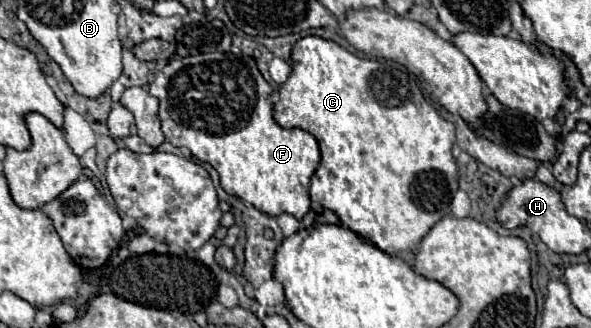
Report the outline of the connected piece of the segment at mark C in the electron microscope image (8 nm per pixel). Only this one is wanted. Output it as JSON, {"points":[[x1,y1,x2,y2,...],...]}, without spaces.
{"points":[[319,36,301,38,293,46,291,60,293,72,279,88,281,100,273,108,273,118,279,126,301,128,319,142,321,162,311,176,311,200,335,212,343,226,387,254,417,250,433,224,451,210,453,190,457,190,457,164,451,154,455,126,443,120,425,100,415,76,403,72,393,62,359,58,337,42]]}

